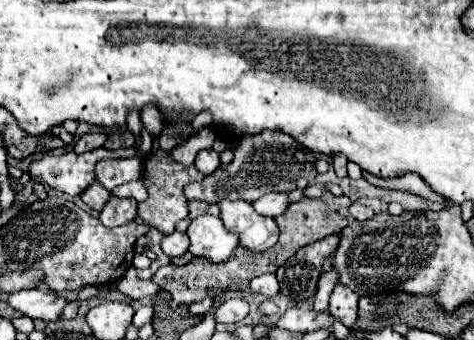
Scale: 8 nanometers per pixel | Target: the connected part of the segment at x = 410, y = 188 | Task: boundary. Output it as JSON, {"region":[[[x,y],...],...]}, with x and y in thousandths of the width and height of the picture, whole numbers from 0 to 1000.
{"region":[[[768,503],[768,526],[781,532],[785,544],[793,544],[793,550],[861,562],[861,568],[878,568],[878,574],[886,574],[895,585],[907,585],[907,591],[932,591],[932,579],[920,562],[911,562],[907,544],[886,515],[873,515],[873,509],[831,521],[831,526],[806,526],[806,521],[793,521],[793,515],[781,515],[781,509]]]}

